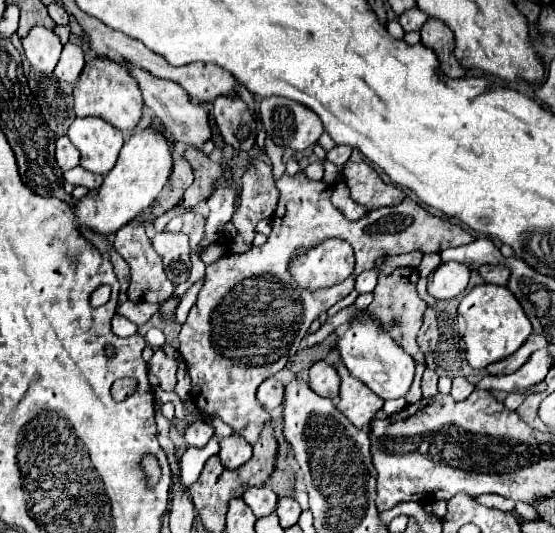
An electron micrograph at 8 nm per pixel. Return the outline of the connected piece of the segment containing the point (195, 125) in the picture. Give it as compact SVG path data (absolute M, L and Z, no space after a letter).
M123 61L123 65L127 67L127 71L131 71L131 77L139 83L145 107L149 107L149 111L159 119L159 123L165 127L165 131L175 141L183 141L183 143L193 145L193 147L201 147L203 141L207 141L211 137L211 129L209 129L209 121L207 121L205 109L201 105L193 103L191 97L187 95L187 91L181 85L175 85L173 81L159 79L159 77L151 75L149 71L143 71L143 69L135 67L133 63Z

